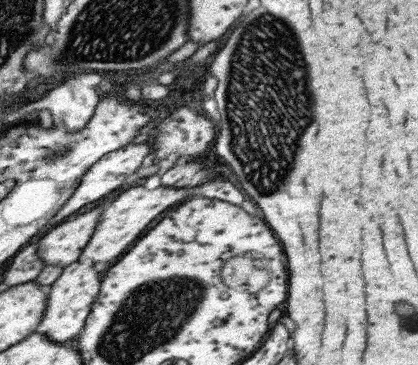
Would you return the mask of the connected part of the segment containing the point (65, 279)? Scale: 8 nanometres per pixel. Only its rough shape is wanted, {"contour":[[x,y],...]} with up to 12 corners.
{"contour":[[76,260],[46,288],[36,329],[54,343],[79,335],[101,282]]}

